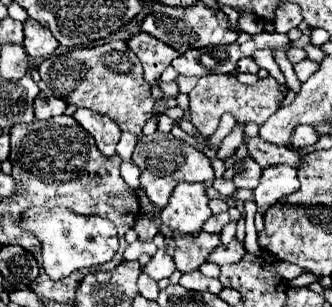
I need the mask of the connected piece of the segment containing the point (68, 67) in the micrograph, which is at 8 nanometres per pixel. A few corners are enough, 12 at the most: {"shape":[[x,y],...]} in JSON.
{"shape":[[123,40],[53,54],[57,98],[139,136],[151,86]]}

